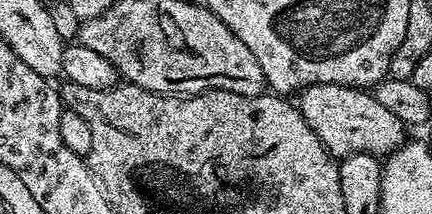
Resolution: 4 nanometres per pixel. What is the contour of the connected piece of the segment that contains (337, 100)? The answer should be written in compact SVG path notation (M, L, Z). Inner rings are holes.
M314 84L297 96L297 107L303 121L325 145L332 157L342 158L358 152L386 158L405 142L405 126L393 110L385 110L374 95L362 88L350 88L340 84Z

